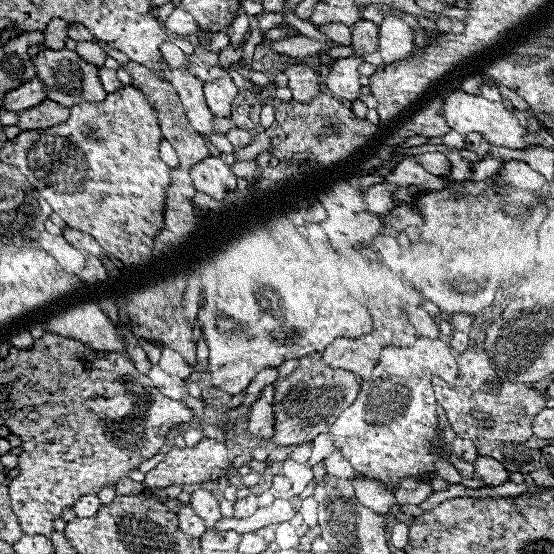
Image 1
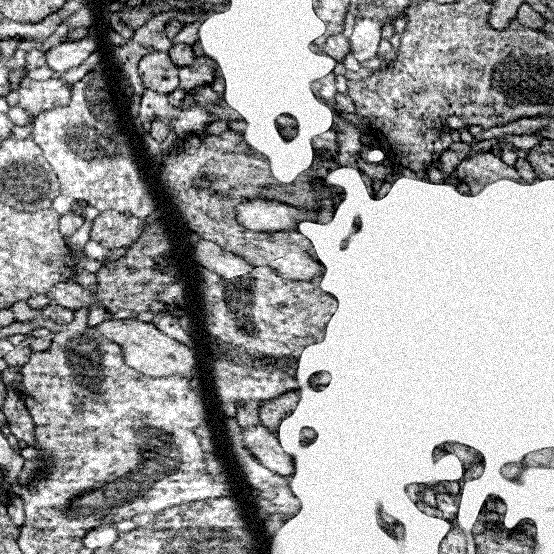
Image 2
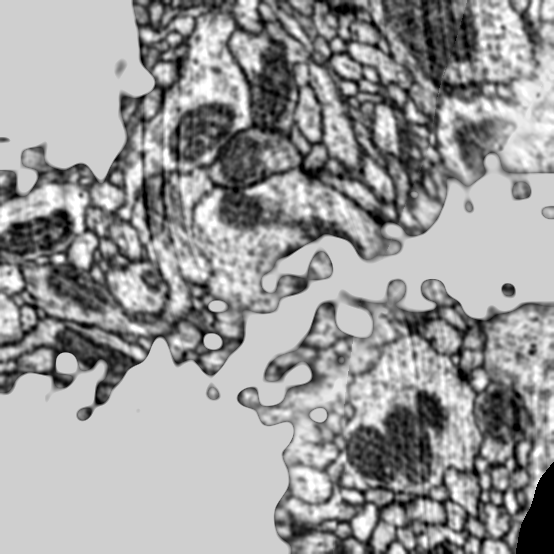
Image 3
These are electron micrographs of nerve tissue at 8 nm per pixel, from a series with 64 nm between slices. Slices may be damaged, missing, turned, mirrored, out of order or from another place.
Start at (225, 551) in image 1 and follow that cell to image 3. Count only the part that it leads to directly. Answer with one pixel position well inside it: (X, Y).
(361, 30)

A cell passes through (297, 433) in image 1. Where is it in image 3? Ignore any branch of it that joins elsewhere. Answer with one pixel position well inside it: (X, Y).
(246, 156)

